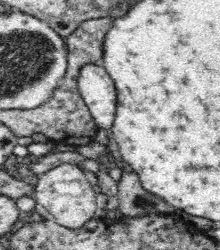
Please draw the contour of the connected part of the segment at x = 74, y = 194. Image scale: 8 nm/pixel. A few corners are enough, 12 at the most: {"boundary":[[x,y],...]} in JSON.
{"boundary":[[74,163],[38,174],[36,204],[76,229],[96,211],[97,187]]}

